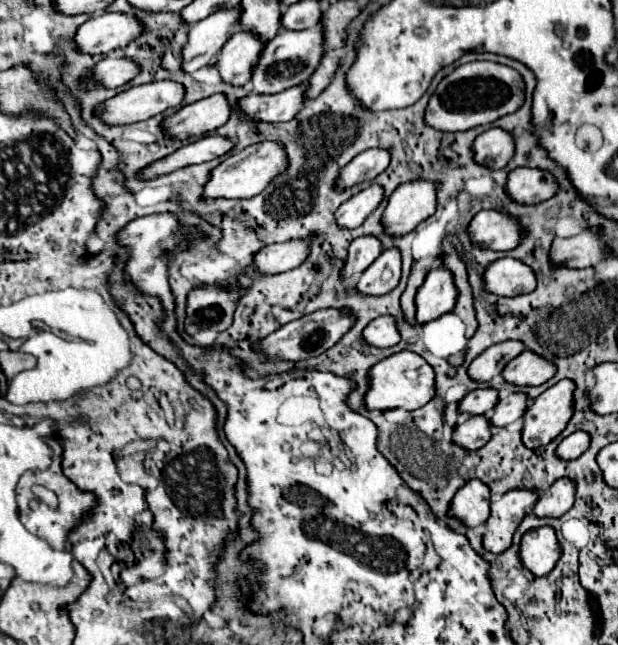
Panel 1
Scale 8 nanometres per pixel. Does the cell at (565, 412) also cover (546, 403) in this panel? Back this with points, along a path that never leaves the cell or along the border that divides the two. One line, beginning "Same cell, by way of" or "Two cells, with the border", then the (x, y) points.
Same cell, by way of (557, 405)

